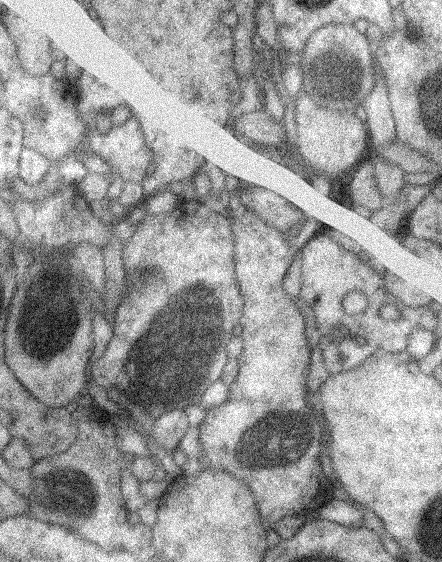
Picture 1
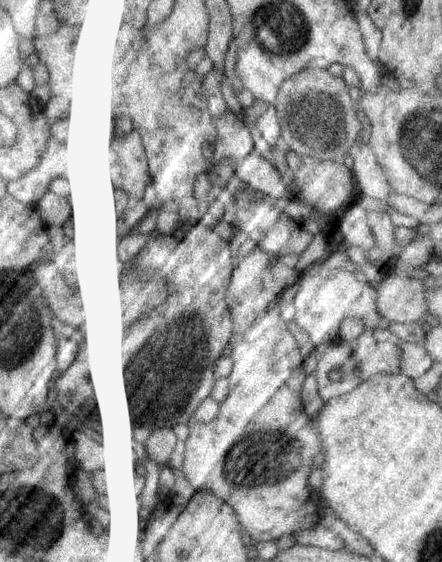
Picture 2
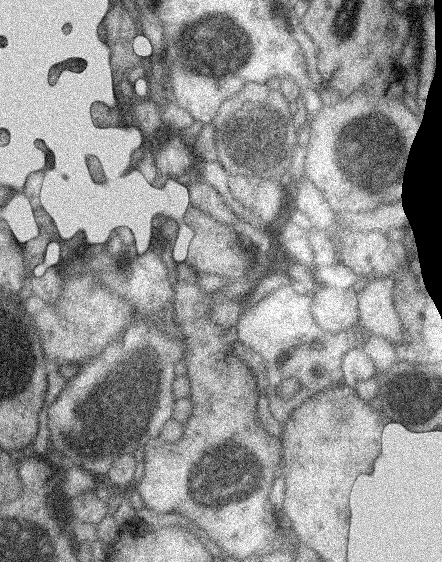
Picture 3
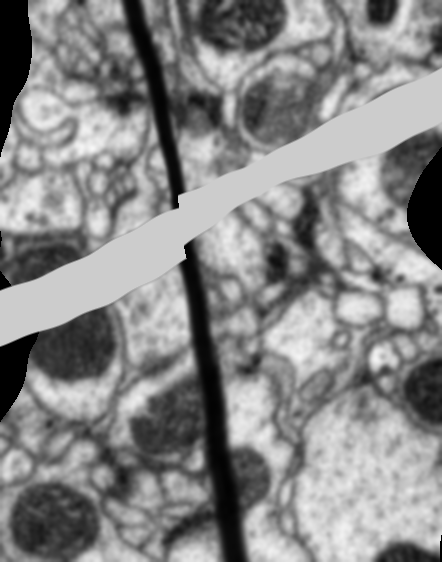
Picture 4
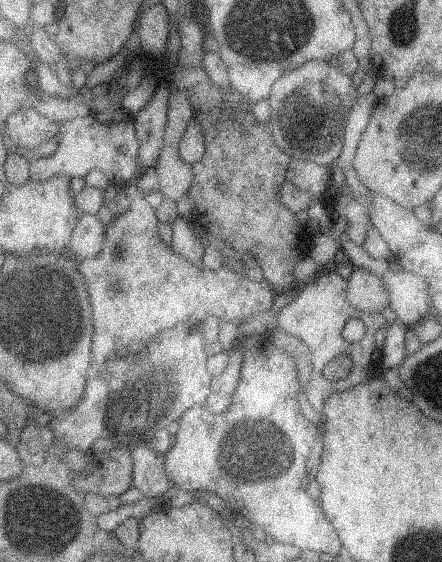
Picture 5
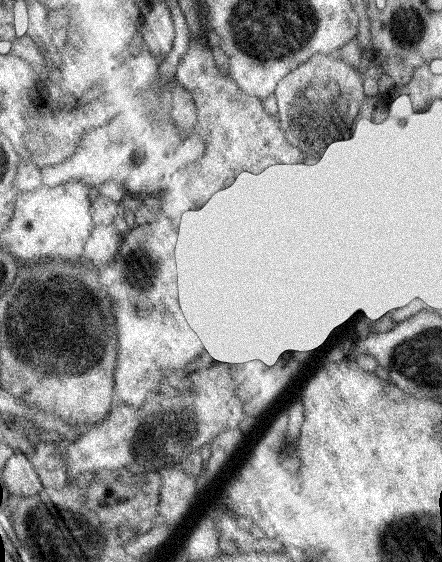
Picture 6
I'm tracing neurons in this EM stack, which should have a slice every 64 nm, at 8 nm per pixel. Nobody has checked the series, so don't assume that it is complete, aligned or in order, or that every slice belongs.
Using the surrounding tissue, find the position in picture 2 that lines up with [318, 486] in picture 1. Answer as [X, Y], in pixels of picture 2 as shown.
[303, 510]

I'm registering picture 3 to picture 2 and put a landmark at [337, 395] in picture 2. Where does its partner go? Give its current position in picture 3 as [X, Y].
[286, 411]

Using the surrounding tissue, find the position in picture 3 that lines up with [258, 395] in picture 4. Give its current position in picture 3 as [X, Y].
[240, 387]

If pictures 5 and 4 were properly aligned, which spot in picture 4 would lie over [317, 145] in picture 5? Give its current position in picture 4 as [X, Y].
[284, 136]

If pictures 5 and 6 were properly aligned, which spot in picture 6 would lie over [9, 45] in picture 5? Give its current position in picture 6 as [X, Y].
[17, 56]

